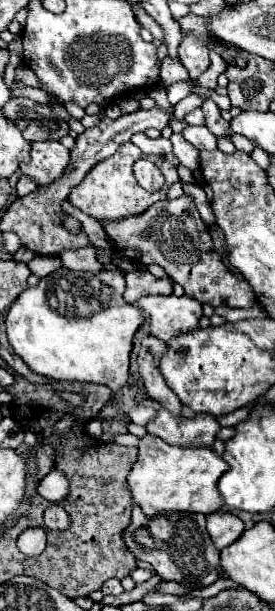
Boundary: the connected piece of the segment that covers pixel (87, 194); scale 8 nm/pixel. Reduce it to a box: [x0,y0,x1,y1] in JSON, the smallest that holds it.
[69,142,179,222]

